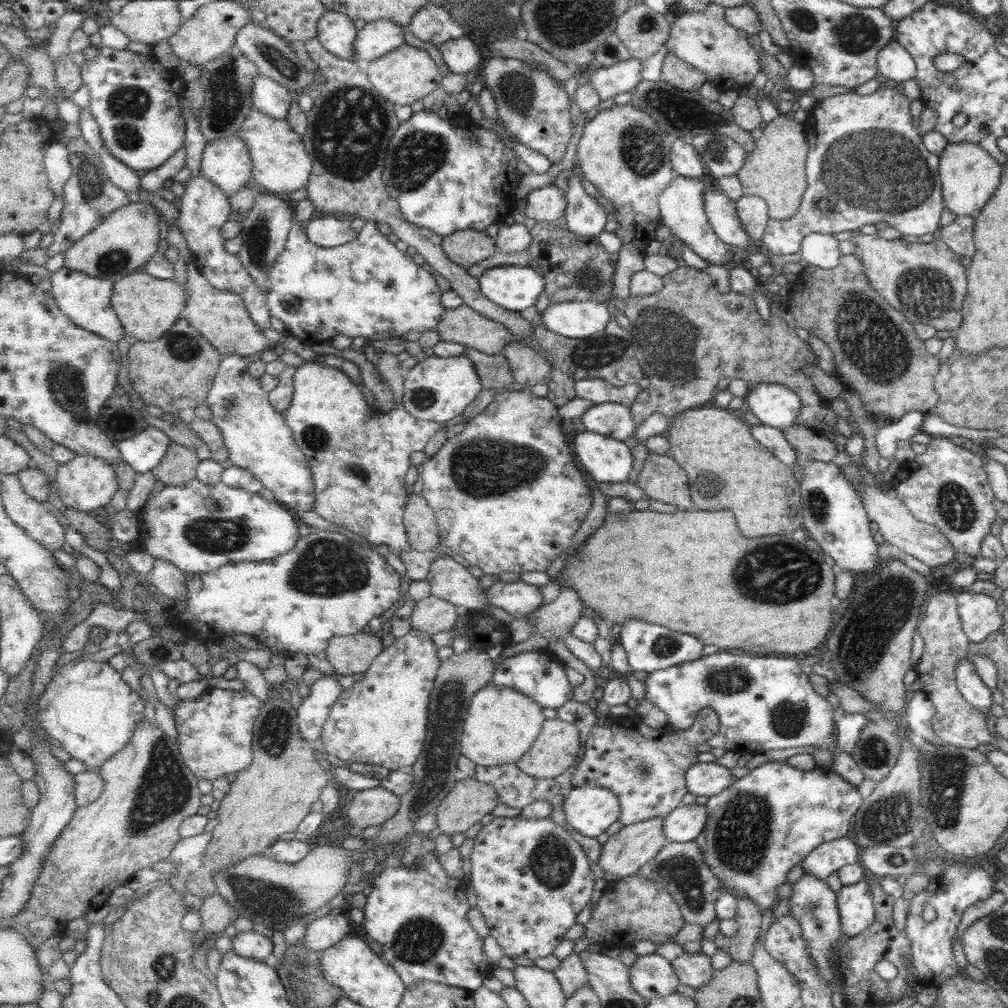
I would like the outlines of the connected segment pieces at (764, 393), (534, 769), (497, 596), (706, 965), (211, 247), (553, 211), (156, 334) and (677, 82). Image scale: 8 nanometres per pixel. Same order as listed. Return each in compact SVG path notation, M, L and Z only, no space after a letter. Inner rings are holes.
M759 383L747 394L745 403L762 425L783 431L796 424L801 402L781 384Z
M558 716L544 722L542 733L516 764L537 778L557 778L581 758L580 729Z
M499 580L486 590L487 600L513 617L523 618L544 604L539 587L521 580L509 583Z
M684 952L681 957L672 960L672 965L676 968L682 984L698 989L712 978L713 968L710 959L702 952Z
M199 171L187 180L184 194L181 199L177 200L177 206L179 208L177 226L186 238L187 246L192 252L193 262L197 264L201 274L205 274L205 278L215 288L231 291L243 297L245 306L249 309L255 323L264 329L271 328L272 314L268 305L268 294L253 279L240 256L231 254L226 249L226 238L221 234L232 211L232 204L227 193Z
M545 185L529 193L526 199L526 216L536 222L553 222L566 216L568 201L561 188Z
M139 270L114 284L112 305L125 328L125 334L137 340L153 342L169 332L182 318L188 296L184 287L175 280L163 280Z
M669 51L664 58L661 80L681 90L693 92L697 91L707 79L703 78L703 73L699 70Z

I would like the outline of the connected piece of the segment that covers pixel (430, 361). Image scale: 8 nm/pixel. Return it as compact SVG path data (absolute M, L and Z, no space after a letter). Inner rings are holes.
M434 354L404 372L404 390L403 406L407 413L417 419L445 423L464 415L480 396L483 381L466 354L449 357Z

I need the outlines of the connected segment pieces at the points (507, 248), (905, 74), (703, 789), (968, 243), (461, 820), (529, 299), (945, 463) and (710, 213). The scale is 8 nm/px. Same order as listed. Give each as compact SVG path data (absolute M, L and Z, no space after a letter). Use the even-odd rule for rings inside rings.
M509 214L499 224L499 232L495 242L498 250L515 254L530 249L534 239L532 238L530 229L525 224L513 220Z
M893 38L877 52L877 73L902 84L915 76L915 64L911 56Z
M697 762L687 772L689 793L695 796L715 796L723 792L733 780L731 769L715 762Z
M957 216L944 227L940 227L940 240L951 252L959 256L971 256L975 252L972 236L973 221L969 216Z
M461 776L448 797L437 807L438 828L440 832L450 835L467 832L501 803L501 797L493 785L474 776Z
M501 265L485 271L479 278L483 294L510 311L536 306L545 292L546 280L535 266Z
M936 438L906 468L907 476L893 489L894 498L905 505L913 518L937 527L957 553L977 558L981 542L997 517L978 451L956 446L950 438Z
M706 184L704 190L704 213L711 230L716 233L721 242L731 248L745 248L756 243L749 239L744 225L736 215L734 202L727 196Z

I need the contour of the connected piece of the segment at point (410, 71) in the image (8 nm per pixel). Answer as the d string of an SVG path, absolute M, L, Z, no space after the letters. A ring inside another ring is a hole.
M406 43L396 48L396 51L373 60L365 66L365 69L368 72L369 80L379 91L379 94L389 102L400 104L400 106L410 106L415 100L423 100L425 96L439 91L441 80L443 80L443 76L439 74L439 66L431 58L431 54L423 48L410 46Z

